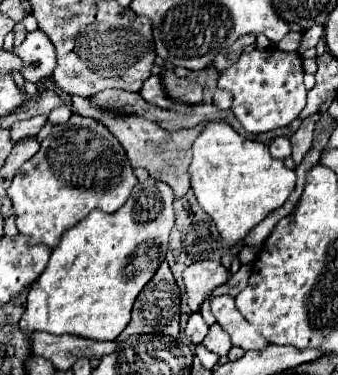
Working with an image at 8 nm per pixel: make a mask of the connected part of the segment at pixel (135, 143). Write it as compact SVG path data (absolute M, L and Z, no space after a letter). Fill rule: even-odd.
M73 97L71 99L71 107L73 113L83 115L83 117L91 117L101 121L105 127L109 127L109 131L117 137L117 141L123 145L123 149L127 151L127 157L131 161L133 167L145 167L149 171L149 175L157 181L167 183L173 193L175 199L181 199L187 191L189 191L189 147L193 143L193 139L201 133L201 125L195 125L191 129L181 129L181 131L165 131L161 129L157 123L149 121L149 119L141 119L139 115L109 115L109 111L101 111L101 107L97 107L95 103L91 103L91 99L85 97Z

